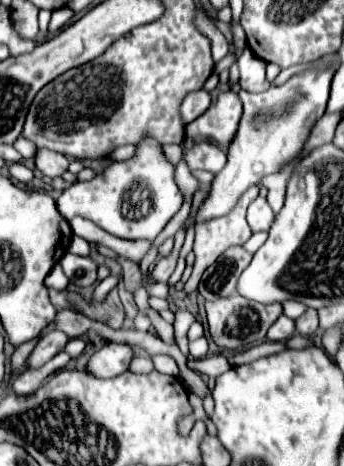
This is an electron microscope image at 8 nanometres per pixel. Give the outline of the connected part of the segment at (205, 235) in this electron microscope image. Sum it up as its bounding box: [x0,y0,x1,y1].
[183,186,259,294]

